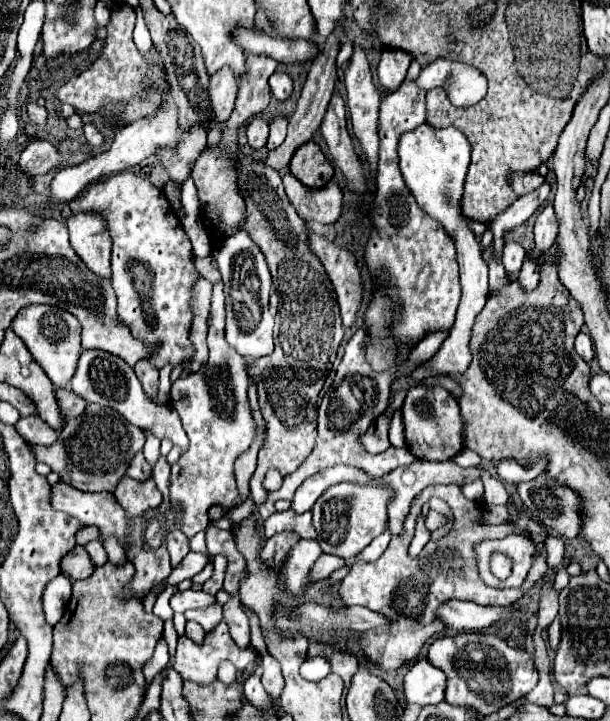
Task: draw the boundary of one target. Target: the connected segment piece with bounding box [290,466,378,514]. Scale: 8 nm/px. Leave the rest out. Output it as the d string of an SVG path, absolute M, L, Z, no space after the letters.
M334 466L334 468L326 468L314 476L310 476L308 480L302 482L302 486L296 490L290 508L296 514L304 514L308 510L312 510L312 506L316 504L316 500L334 484L338 482L358 482L358 484L378 484L378 478L368 476L366 472L352 468L352 466Z

